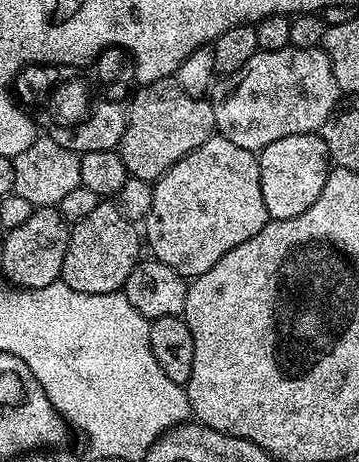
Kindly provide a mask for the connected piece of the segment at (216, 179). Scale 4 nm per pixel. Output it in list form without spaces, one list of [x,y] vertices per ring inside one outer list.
[[[214,133],[199,149],[187,153],[171,169],[167,169],[160,179],[153,183],[151,209],[143,220],[143,239],[151,250],[152,258],[163,265],[175,269],[183,277],[196,277],[207,273],[223,253],[243,245],[263,225],[270,220],[267,205],[263,205],[263,185],[261,184],[261,161],[254,152],[235,145]]]

